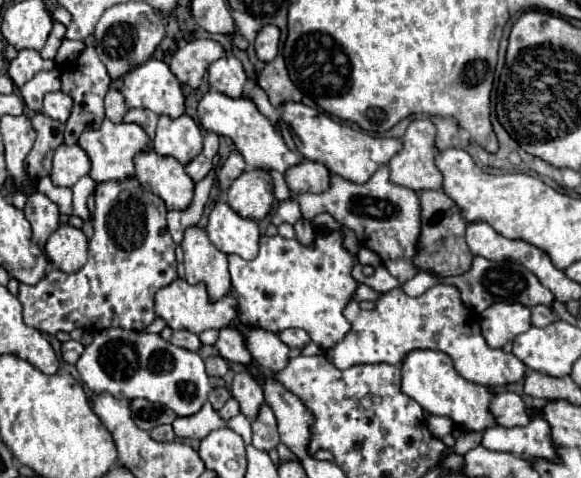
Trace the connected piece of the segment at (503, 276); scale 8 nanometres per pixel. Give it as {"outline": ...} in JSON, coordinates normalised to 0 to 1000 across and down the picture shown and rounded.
{"outline":[[[814,538],[811,559],[793,575],[749,579],[749,575],[738,575],[731,567],[721,567],[707,588],[694,592],[690,605],[707,621],[721,621],[725,613],[731,613],[738,600],[745,600],[752,592],[776,592],[793,609],[793,626],[800,630],[800,638],[807,638],[821,655],[828,655],[831,646],[838,646],[838,642],[845,642],[849,634],[859,634],[859,630],[897,634],[897,638],[907,638],[907,642],[921,642],[928,634],[948,638],[952,617],[945,613],[945,605],[938,605],[938,596],[931,596],[931,588],[914,567],[907,567],[900,559],[897,563],[886,563],[886,559],[893,559],[893,554],[886,554],[886,550],[862,550],[859,554],[859,550],[842,546],[835,538]]]}

